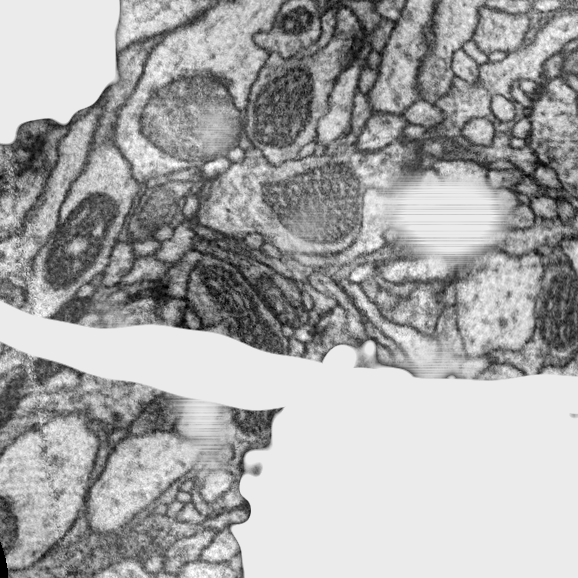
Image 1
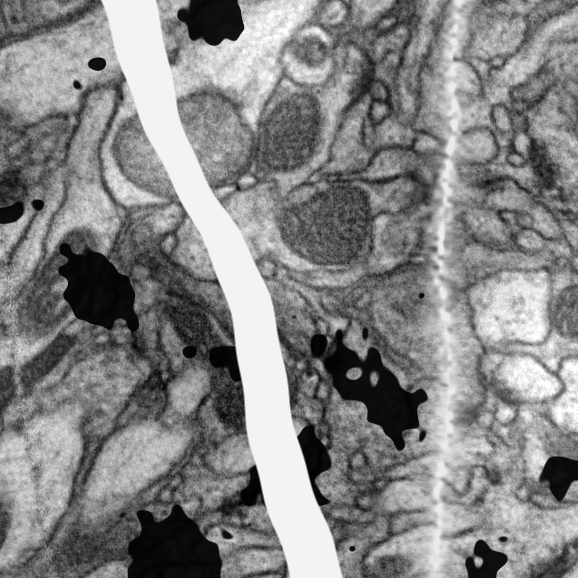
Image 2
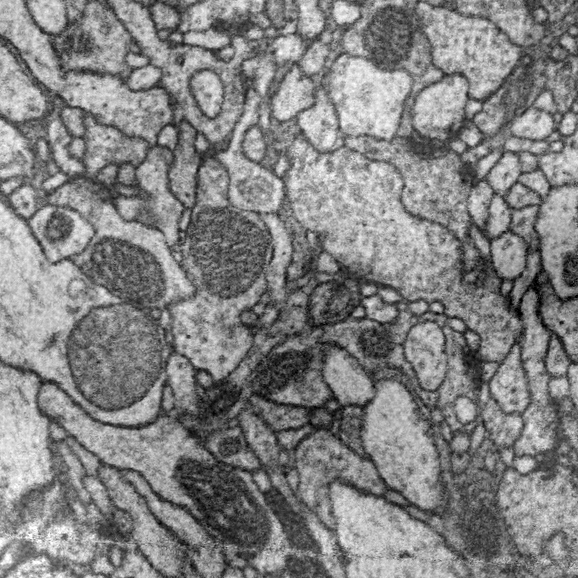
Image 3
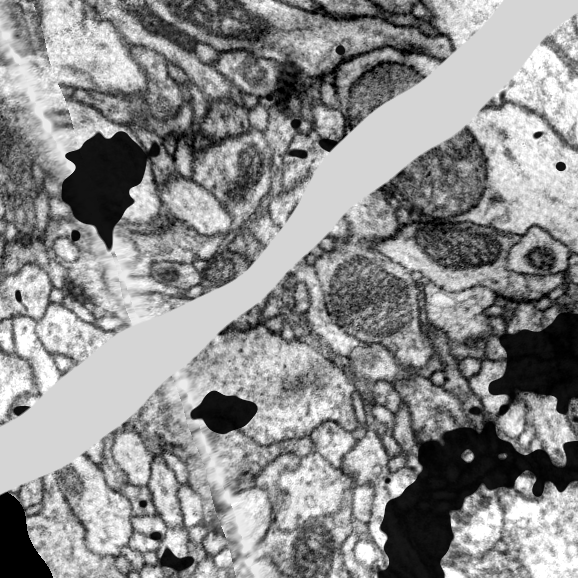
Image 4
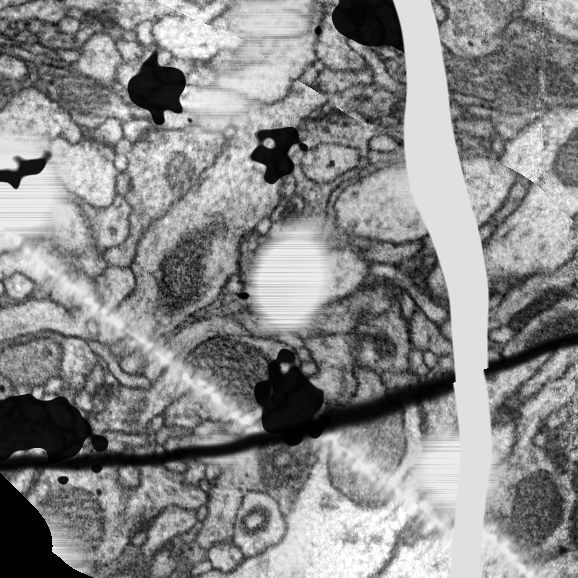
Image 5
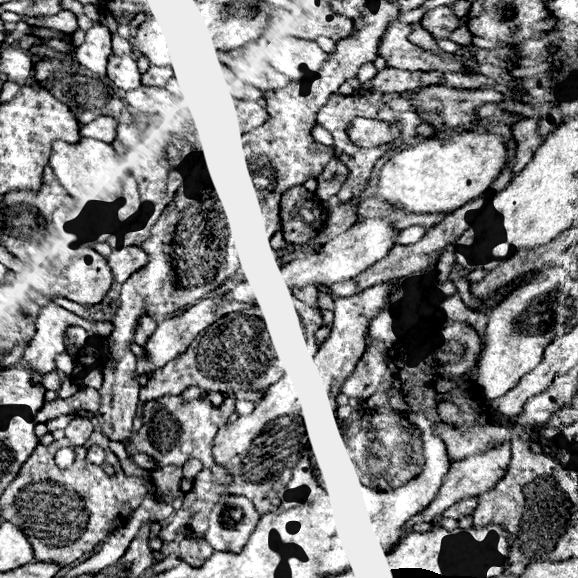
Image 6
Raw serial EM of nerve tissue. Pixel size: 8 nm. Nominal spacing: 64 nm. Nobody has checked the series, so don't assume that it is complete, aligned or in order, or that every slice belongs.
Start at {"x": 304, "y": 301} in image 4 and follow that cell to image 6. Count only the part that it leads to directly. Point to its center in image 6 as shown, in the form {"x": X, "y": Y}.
{"x": 310, "y": 297}

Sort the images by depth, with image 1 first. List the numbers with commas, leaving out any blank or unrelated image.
1, 2, 3, 4, 5, 6

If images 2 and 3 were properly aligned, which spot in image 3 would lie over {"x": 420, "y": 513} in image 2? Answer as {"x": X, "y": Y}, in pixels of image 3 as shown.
{"x": 528, "y": 240}

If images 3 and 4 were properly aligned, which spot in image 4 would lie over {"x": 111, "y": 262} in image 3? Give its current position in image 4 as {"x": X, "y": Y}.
{"x": 480, "y": 249}

